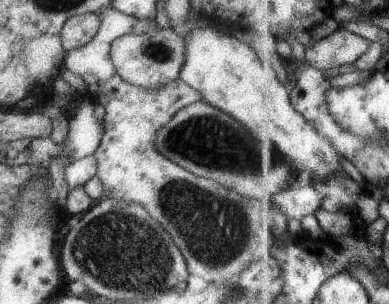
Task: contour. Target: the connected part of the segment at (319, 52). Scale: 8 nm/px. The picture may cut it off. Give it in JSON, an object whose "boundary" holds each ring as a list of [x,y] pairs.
{"boundary":[[[340,28],[339,31],[307,48],[307,63],[317,69],[345,67],[357,63],[373,47],[373,40]]]}

